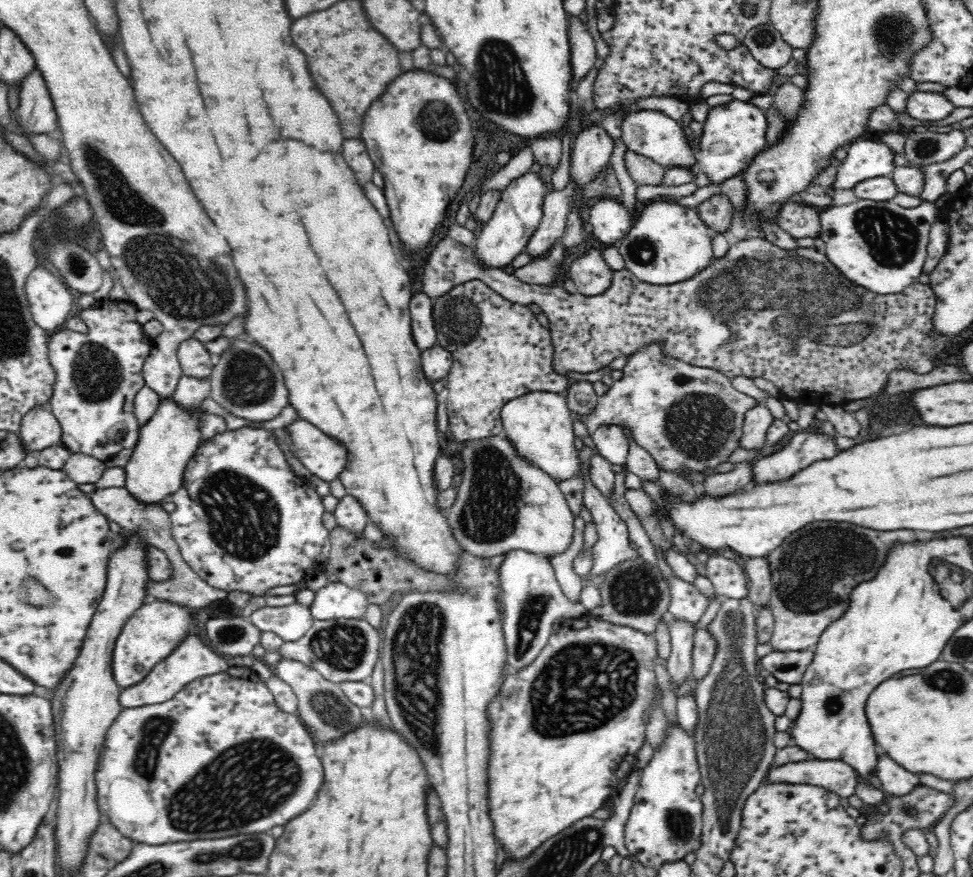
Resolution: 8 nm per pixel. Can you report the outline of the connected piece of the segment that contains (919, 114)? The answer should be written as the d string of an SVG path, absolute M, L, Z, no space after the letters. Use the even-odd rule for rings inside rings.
M918 91L908 100L908 116L918 120L944 120L956 109L948 96L934 91Z

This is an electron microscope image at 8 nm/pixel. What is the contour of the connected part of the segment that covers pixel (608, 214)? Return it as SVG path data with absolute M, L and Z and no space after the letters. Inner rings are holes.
M607 198L591 204L586 209L586 217L592 224L591 236L604 247L618 243L632 225L631 215L626 213L622 203Z

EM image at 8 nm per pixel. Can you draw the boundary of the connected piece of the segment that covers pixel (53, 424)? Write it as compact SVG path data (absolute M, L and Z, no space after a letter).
M48 402L34 406L24 415L18 434L24 447L33 454L59 442L61 426Z

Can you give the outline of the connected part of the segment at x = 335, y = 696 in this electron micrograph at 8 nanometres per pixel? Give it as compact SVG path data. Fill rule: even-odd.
M282 657L271 669L275 676L293 690L297 698L296 715L314 736L318 736L318 740L334 738L364 721L367 711L352 704L340 690L339 683L326 680L310 665Z

